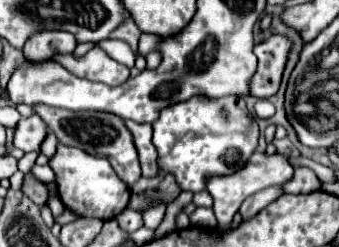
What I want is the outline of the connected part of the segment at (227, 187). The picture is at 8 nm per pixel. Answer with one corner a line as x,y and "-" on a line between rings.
254,153
248,161
248,165
244,169
240,169
238,173
234,175
228,175
228,177
210,177
208,179
208,191
214,199
214,215
217,219
219,226
230,225
233,221
234,213
238,211
238,207
242,205
242,201
264,189
264,187
270,187
270,185
282,185
286,181
290,181
294,177
294,165
290,161
288,155
282,155
282,153
274,153
274,155
266,155
266,153

